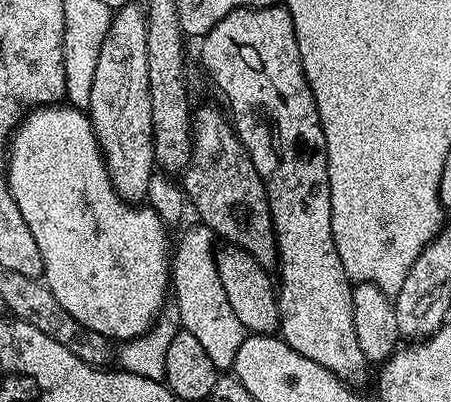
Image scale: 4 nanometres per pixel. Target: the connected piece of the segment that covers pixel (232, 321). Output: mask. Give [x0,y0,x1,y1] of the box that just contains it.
[170,226,246,369]

